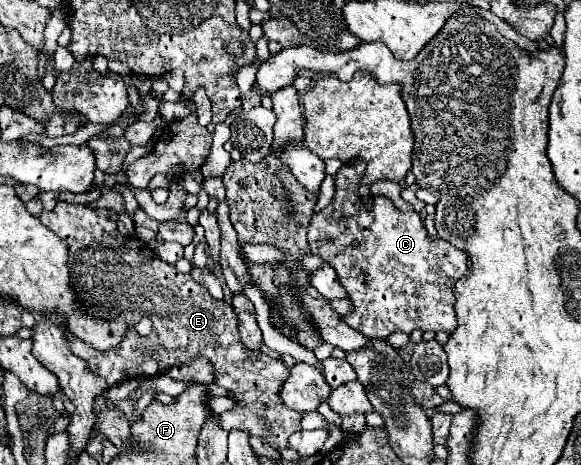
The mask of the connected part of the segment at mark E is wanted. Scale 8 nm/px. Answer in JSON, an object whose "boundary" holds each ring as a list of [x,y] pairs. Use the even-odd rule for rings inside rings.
{"boundary":[[[59,201],[53,211],[43,211],[39,217],[43,225],[69,245],[71,283],[85,311],[99,319],[121,319],[131,325],[121,345],[107,353],[95,351],[63,329],[71,351],[85,359],[91,371],[109,385],[161,375],[175,365],[185,365],[205,355],[215,365],[215,385],[233,391],[240,405],[240,409],[227,412],[227,418],[224,413],[219,415],[220,427],[226,431],[249,431],[255,437],[263,437],[273,449],[287,449],[289,435],[301,429],[301,413],[287,409],[279,401],[279,389],[287,379],[289,367],[283,361],[243,349],[233,305],[213,299],[189,273],[179,273],[175,265],[161,261],[147,243],[121,235],[117,231],[117,217],[111,209],[89,209],[65,201]],[[143,317],[153,321],[153,331],[147,337],[139,337],[133,329]]]}

